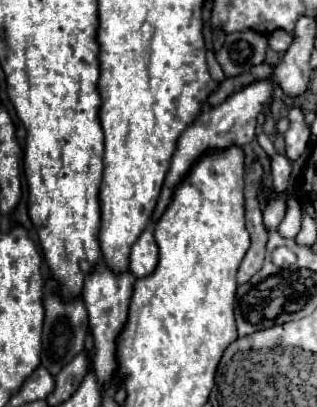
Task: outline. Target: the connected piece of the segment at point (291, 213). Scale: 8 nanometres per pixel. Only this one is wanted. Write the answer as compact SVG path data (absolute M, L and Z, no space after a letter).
M290 198L290 206L286 210L286 216L278 226L278 232L284 238L294 238L300 230L300 210L296 206L298 206L298 202L294 198Z

